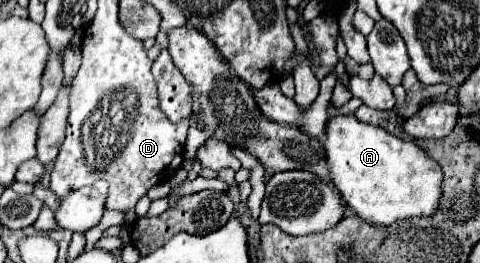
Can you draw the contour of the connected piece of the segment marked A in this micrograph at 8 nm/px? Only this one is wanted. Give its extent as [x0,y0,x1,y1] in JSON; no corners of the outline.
[322,114,442,224]

